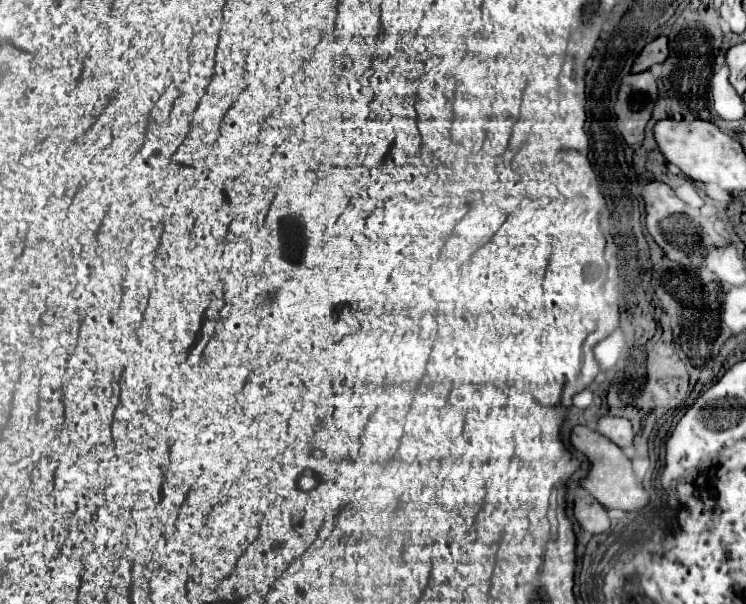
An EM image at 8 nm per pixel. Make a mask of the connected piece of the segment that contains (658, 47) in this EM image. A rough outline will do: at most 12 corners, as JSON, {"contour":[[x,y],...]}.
{"contour":[[668,37],[648,43],[632,65],[646,71],[668,59]]}

